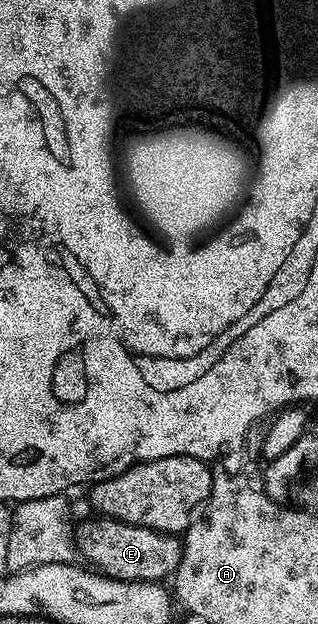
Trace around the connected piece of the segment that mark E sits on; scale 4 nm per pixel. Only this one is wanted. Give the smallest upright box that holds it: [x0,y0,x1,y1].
[73,518,182,580]

